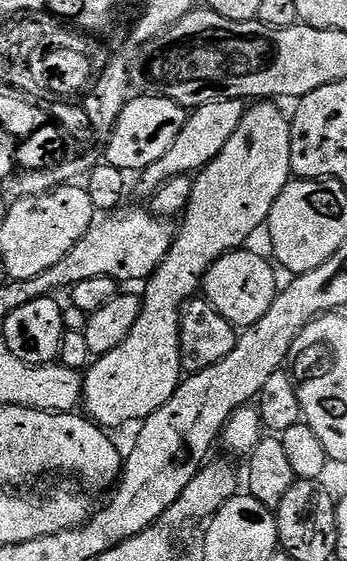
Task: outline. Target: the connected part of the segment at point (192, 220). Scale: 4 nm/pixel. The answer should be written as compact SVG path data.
M260 99L249 104L244 111L242 123L238 123L238 131L230 135L230 143L218 151L216 158L207 167L195 174L190 203L182 214L182 222L176 230L176 238L162 263L152 272L143 286L140 317L134 323L130 335L114 351L95 358L83 374L84 396L83 408L87 416L96 425L105 430L120 429L131 421L144 422L158 407L162 407L174 395L182 380L180 363L180 318L182 310L189 301L201 292L204 276L210 267L220 257L243 249L248 240L256 232L265 228L270 211L278 199L280 192L293 180L292 152L292 122L289 114L279 109L272 99Z

